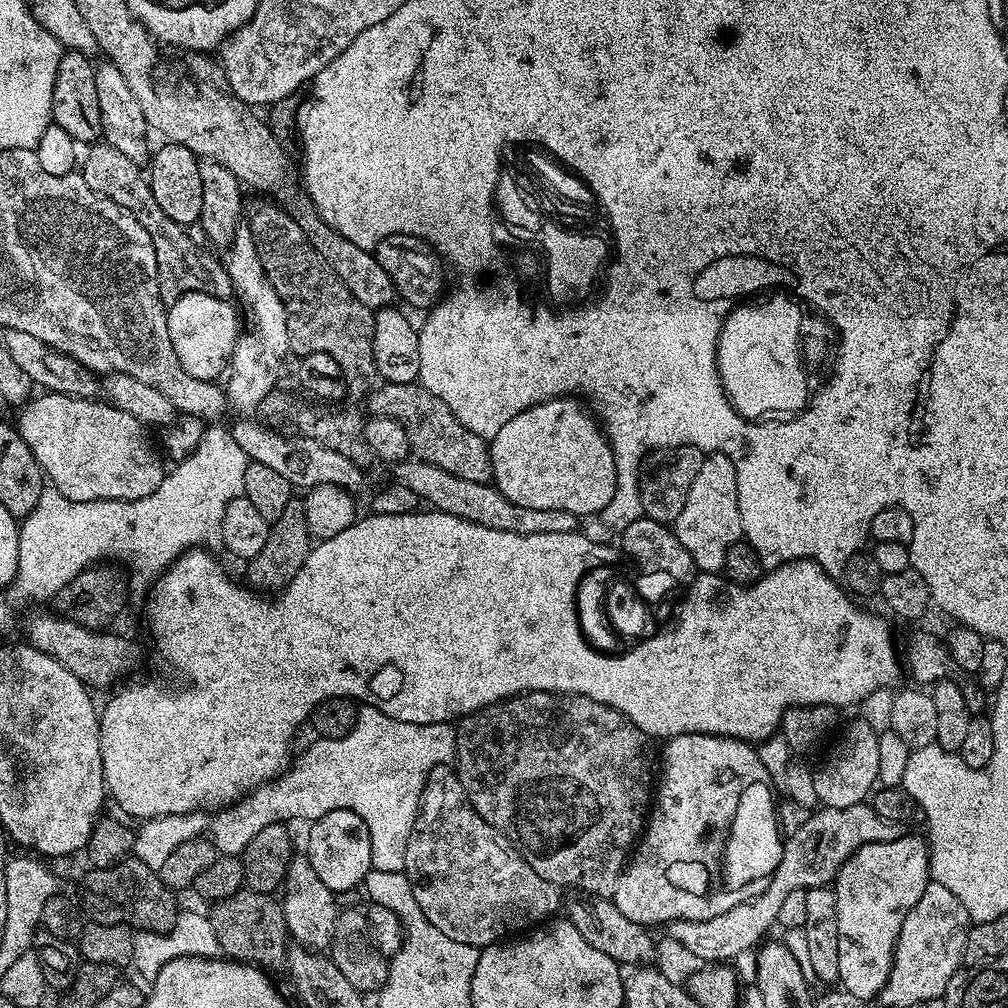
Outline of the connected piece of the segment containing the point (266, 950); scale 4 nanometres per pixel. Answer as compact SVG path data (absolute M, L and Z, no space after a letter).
M241 890L222 898L207 909L206 915L225 957L245 964L255 964L265 970L283 969L288 949L288 927L284 921L281 901L266 892Z

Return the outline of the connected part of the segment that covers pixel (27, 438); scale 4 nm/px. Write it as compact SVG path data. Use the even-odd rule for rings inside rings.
M49 391L40 395L44 396L37 395L23 405L24 413L20 416L18 431L26 446L30 446L34 458L40 463L40 471L50 481L51 487L74 502L90 502L94 499L141 500L158 490L166 467L160 461L162 456L158 448L156 453L155 446L148 441L149 429L138 418L107 402L99 404L96 398Z

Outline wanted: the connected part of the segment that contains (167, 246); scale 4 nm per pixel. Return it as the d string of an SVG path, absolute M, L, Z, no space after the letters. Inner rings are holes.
M103 142L93 143L85 152L88 153L85 156L83 153L82 156L82 175L86 186L130 213L144 227L146 234L150 234L152 243L156 245L161 300L171 302L188 292L208 292L211 296L221 298L233 295L229 269L224 269L218 261L211 260L206 253L199 252L195 242L188 237L189 229L185 225L166 218L162 206L154 202L151 183L146 179L145 173L144 176L140 173L143 172L141 165L130 162L126 154Z

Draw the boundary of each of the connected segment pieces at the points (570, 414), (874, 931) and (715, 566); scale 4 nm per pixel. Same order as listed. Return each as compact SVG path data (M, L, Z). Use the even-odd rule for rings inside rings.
M572 398L546 400L510 418L490 438L494 486L518 506L566 510L578 518L603 513L616 489L616 459L608 437Z
M901 834L900 837L886 842L863 844L848 861L841 866L834 881L838 898L838 981L839 987L854 994L854 998L864 998L872 1002L879 997L886 986L886 978L892 969L894 950L902 922L906 914L914 910L914 902L922 898L922 890L930 883L928 870L928 845L916 836Z
M721 452L705 455L702 470L698 470L698 478L694 478L694 486L690 486L686 506L682 506L682 514L678 514L674 525L678 542L686 546L686 554L694 558L701 573L719 573L726 562L726 550L730 550L730 546L741 539L741 503L741 486L736 477L734 462L730 462L730 458Z

